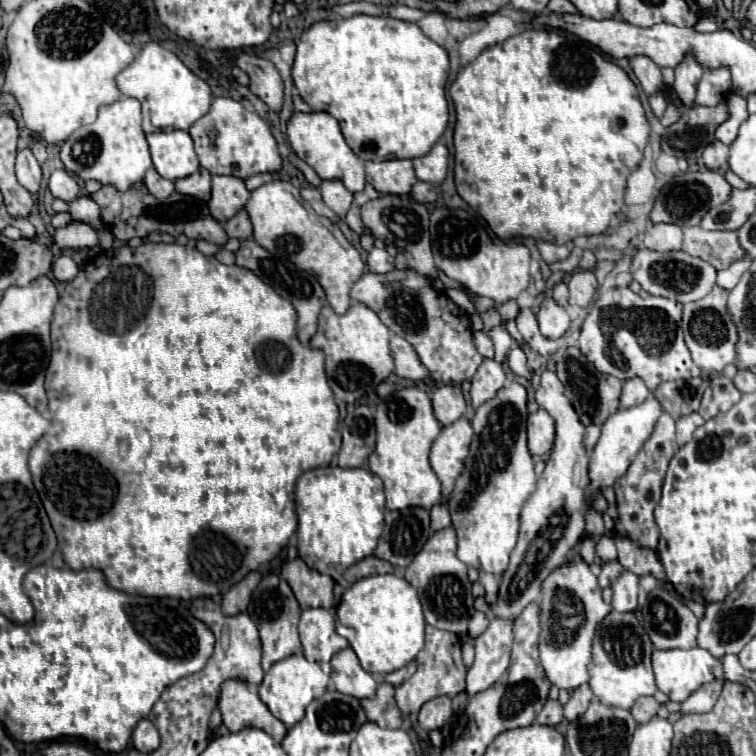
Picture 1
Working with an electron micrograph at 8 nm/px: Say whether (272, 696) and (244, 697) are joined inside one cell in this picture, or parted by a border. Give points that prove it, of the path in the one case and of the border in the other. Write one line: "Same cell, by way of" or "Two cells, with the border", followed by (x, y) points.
Two cells, with the border (257, 688), (259, 698), (267, 705), (271, 714), (281, 720), (283, 724), (286, 724), (288, 728)

